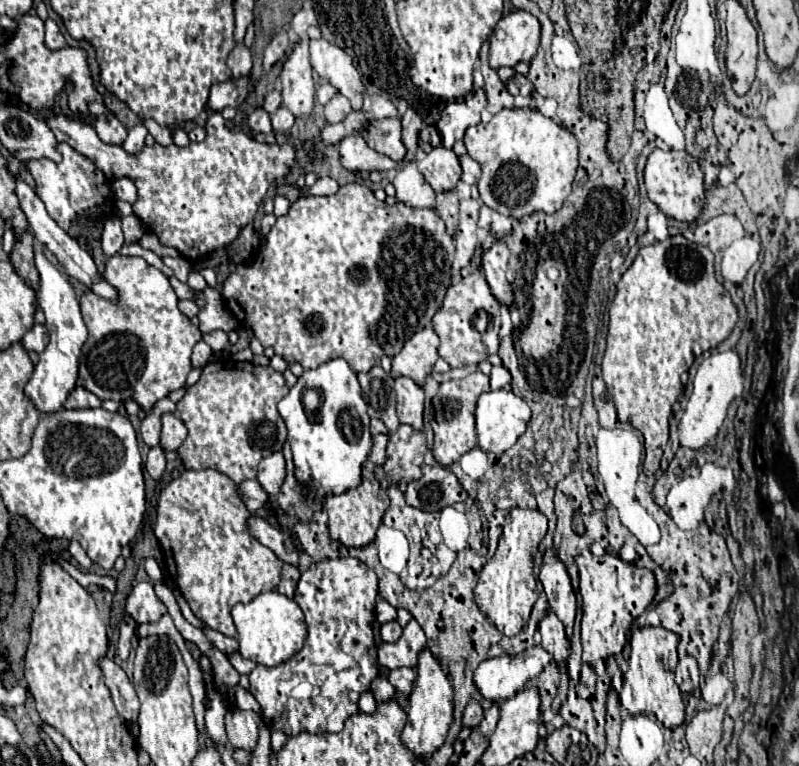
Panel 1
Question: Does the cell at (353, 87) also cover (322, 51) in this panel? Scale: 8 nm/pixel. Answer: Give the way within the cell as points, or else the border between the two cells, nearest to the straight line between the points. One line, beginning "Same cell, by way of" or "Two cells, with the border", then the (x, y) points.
Same cell, by way of (334, 71)

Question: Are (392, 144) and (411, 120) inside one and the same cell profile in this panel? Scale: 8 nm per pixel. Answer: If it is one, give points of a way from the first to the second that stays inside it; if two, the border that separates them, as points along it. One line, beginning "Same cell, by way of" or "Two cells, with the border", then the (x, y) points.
Two cells, with the border (400, 163), (403, 162), (407, 155), (407, 147), (404, 145), (402, 139), (401, 119)

